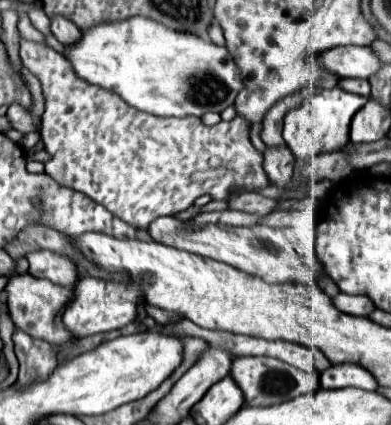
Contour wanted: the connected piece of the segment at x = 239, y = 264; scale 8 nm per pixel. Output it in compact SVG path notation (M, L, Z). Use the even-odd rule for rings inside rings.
M159 217L149 225L149 235L153 241L163 245L185 249L189 253L197 253L201 257L209 257L215 261L223 261L227 265L235 265L235 269L243 269L245 273L259 275L267 283L317 283L319 273L323 271L321 265L307 267L303 255L291 243L287 229L267 227L267 225L253 225L253 227L233 227L233 225L207 225L207 227L193 227L191 221L181 221L177 217Z

